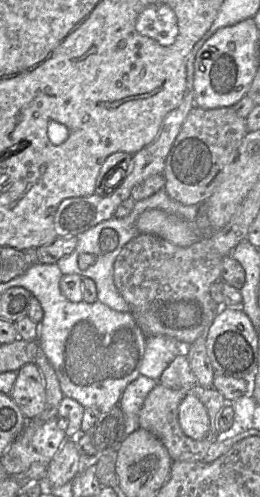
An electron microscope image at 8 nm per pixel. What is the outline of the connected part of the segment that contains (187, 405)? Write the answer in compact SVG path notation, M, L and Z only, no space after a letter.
M187 395L179 405L179 424L184 434L194 440L204 439L210 427L204 404L194 395Z

